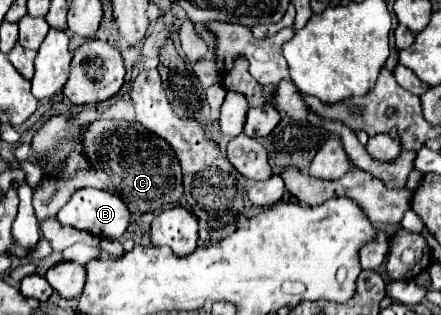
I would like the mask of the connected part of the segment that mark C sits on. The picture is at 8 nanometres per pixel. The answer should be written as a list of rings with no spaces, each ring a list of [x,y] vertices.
[[[95,120],[85,128],[85,154],[93,166],[93,172],[79,172],[71,182],[43,182],[41,188],[33,192],[33,210],[37,222],[43,224],[55,218],[77,188],[93,186],[99,190],[109,190],[129,204],[131,212],[155,212],[165,210],[183,198],[181,188],[181,166],[173,150],[165,140],[147,132],[141,124],[131,124],[125,120]]]

